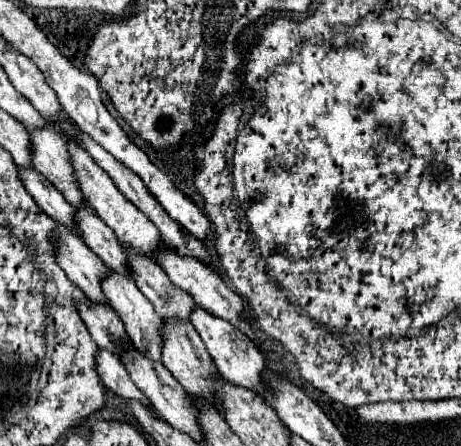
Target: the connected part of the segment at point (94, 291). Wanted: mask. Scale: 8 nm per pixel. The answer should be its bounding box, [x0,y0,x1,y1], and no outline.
[57,225,107,303]

